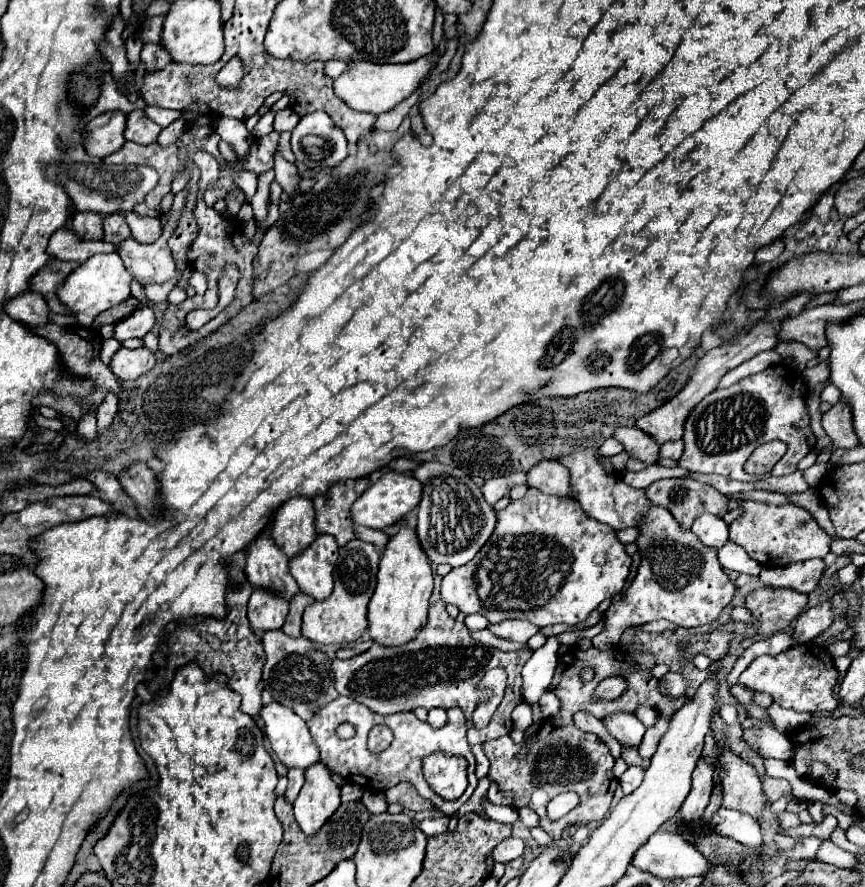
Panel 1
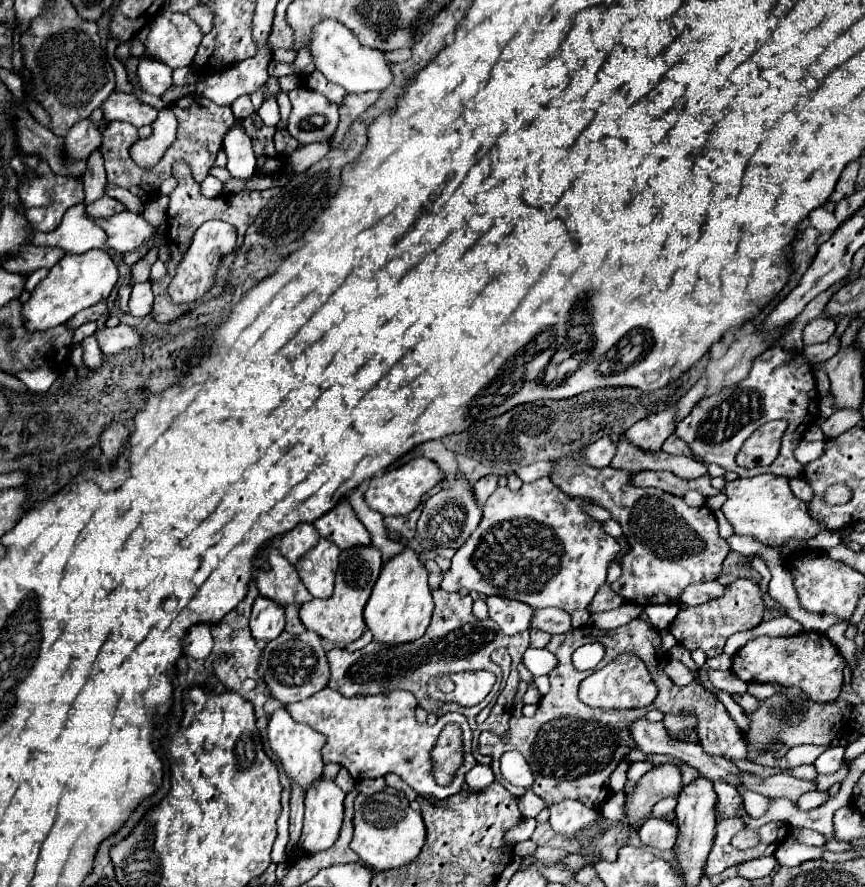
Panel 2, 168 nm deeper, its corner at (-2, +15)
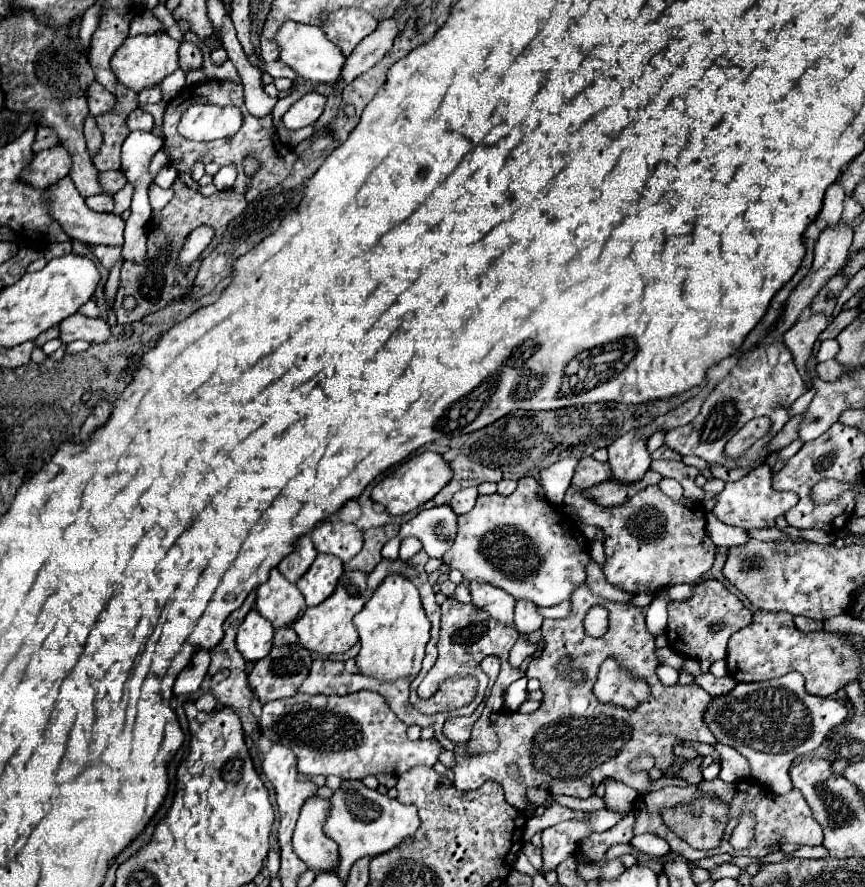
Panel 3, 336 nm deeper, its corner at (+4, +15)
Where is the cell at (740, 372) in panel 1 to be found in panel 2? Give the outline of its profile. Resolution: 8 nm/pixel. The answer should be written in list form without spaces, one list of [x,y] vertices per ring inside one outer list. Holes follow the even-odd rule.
[[[703,375],[703,377],[701,377],[701,383],[699,383],[699,385],[695,385],[695,389],[691,389],[683,399],[679,399],[679,401],[677,401],[675,423],[683,421],[683,419],[691,413],[691,409],[693,409],[693,407],[695,407],[695,403],[699,401],[699,397],[705,393],[705,383],[707,383],[707,377]]]

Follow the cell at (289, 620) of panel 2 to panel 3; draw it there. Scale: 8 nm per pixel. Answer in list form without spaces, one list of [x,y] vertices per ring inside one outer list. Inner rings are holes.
[[[283,627],[283,629],[275,631],[275,639],[273,639],[275,645],[289,645],[289,643],[295,643],[295,641],[297,641],[297,635],[291,627]]]

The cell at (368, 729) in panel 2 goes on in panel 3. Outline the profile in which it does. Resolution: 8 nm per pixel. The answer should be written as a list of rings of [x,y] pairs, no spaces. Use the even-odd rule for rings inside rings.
[[[357,691],[343,697],[299,693],[289,699],[277,699],[263,705],[259,729],[271,741],[281,739],[281,743],[289,745],[299,759],[297,763],[299,773],[311,775],[311,777],[337,775],[341,779],[363,779],[367,775],[377,775],[377,773],[401,775],[417,765],[433,767],[439,761],[439,755],[443,751],[441,743],[435,737],[425,741],[411,741],[407,737],[407,725],[397,719],[397,715],[389,709],[385,697],[381,697],[381,693],[375,693],[375,691]]]

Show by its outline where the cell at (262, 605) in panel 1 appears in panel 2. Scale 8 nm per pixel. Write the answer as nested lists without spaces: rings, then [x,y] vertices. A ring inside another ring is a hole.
[[[257,597],[253,603],[249,627],[255,641],[273,641],[285,627],[285,609],[279,609],[279,605],[267,601],[267,597]]]

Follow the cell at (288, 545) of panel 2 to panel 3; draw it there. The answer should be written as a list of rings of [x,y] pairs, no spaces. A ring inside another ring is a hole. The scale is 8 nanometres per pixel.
[[[303,535],[295,541],[295,549],[291,551],[291,555],[283,557],[283,561],[277,565],[277,569],[291,581],[295,583],[305,569],[309,569],[309,565],[315,561],[317,551],[313,549],[313,543],[309,541],[309,535]]]

